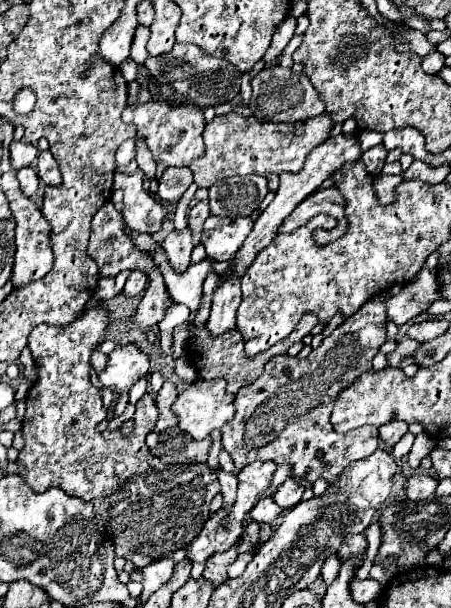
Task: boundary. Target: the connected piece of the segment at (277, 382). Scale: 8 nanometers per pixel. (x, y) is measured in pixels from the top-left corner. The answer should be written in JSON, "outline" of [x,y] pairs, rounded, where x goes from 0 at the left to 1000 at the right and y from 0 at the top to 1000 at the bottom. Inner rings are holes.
{"outline":[[[825,492],[794,515],[749,535],[678,590],[608,587],[585,613],[559,633],[523,650],[523,683],[492,709],[492,732],[510,745],[523,771],[559,758],[608,758],[643,765],[652,781],[696,794],[705,785],[741,794],[754,775],[789,755],[812,755],[838,735],[838,706],[798,702],[772,712],[745,712],[732,699],[732,673],[767,633],[825,607],[825,590],[856,561],[856,498]]]}

